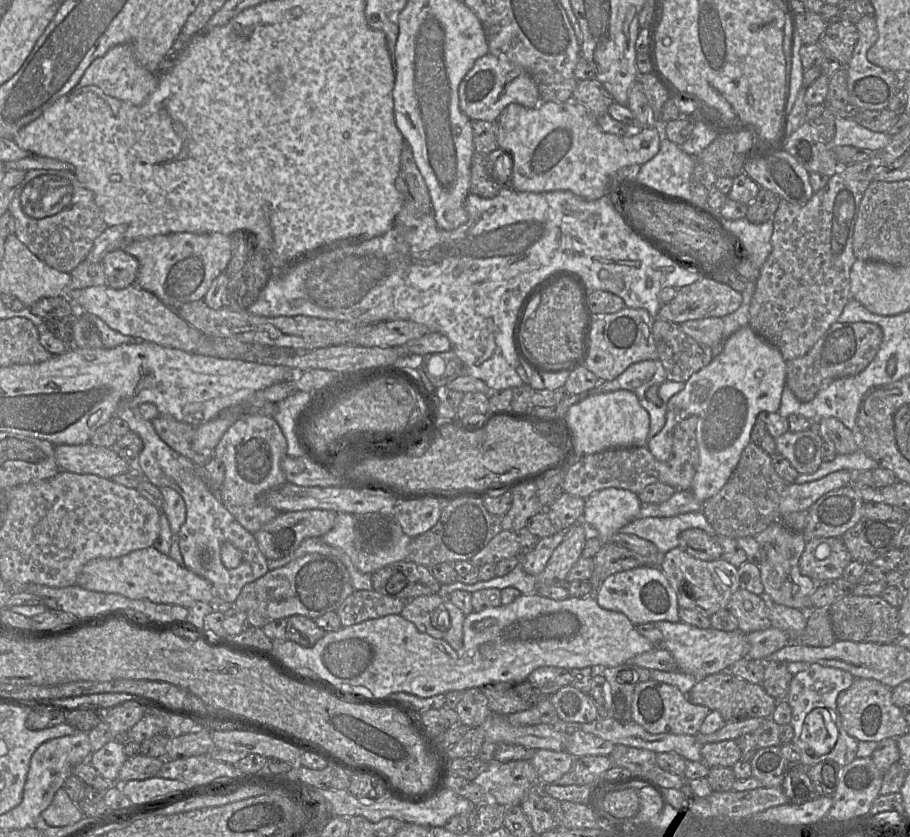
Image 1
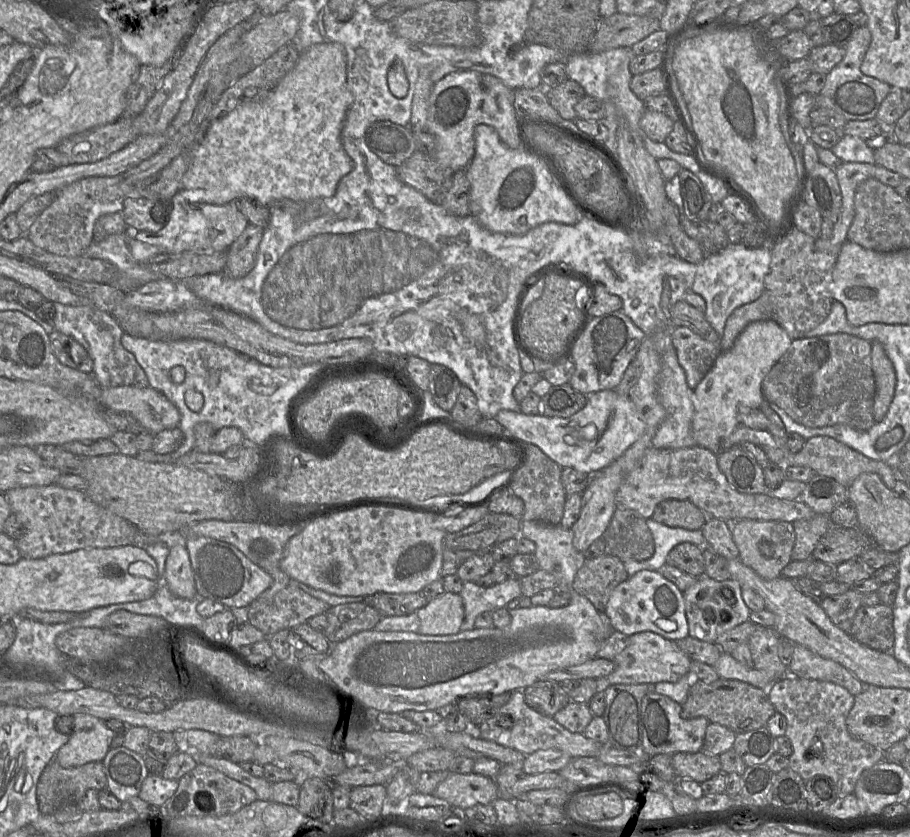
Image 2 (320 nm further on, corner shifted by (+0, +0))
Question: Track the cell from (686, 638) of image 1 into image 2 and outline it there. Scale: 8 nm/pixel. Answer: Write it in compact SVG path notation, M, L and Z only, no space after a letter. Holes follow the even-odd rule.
M640 632L628 636L624 650L613 660L615 668L604 679L598 679L601 690L614 684L642 684L659 682L675 683L689 674L692 660L677 646L675 641L668 640L653 632Z

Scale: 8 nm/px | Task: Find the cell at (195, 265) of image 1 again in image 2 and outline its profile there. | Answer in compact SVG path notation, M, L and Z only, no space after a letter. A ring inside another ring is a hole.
M180 190L171 198L173 210L167 224L158 232L135 231L134 238L142 243L159 247L164 253L194 251L204 254L227 251L244 232L249 223L235 203L213 205L189 201L189 191Z

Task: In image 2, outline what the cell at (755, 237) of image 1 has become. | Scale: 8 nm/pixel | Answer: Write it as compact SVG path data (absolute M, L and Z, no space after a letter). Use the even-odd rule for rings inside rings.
M730 243L723 250L706 255L697 265L692 290L705 300L705 318L720 338L732 312L742 305L755 301L764 292L764 278L769 272L770 262L771 248L765 244L759 248L747 248L742 243Z

